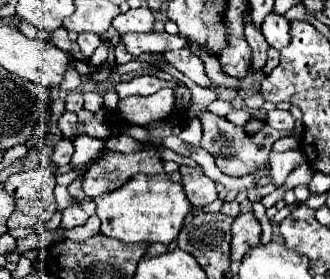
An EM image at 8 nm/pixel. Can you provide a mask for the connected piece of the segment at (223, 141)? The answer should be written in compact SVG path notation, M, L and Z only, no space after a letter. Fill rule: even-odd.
M201 112L199 114L199 120L203 124L203 138L201 138L201 146L211 152L211 156L215 158L215 164L219 166L219 170L227 176L247 176L247 174L253 174L257 170L263 168L263 154L269 154L271 152L271 146L273 142L279 138L279 136L287 136L287 134L293 134L293 132L277 132L273 130L271 126L263 126L259 132L255 132L253 136L249 136L245 132L245 126L235 126L231 122L227 122L225 118L219 118L215 114L209 114L209 112Z

